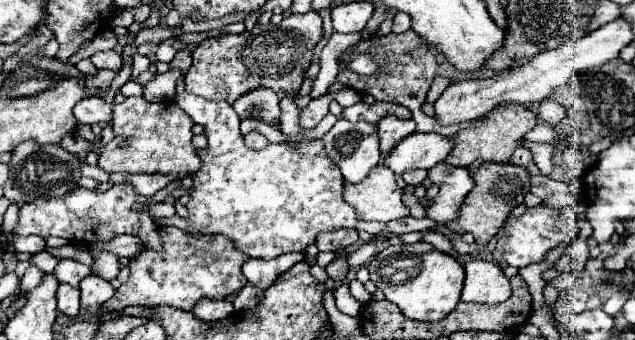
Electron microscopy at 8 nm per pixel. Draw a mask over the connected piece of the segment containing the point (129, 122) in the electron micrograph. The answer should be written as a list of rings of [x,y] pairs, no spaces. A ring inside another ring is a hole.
[[[128,97],[122,105],[114,105],[112,109],[114,139],[104,145],[98,159],[98,165],[106,173],[172,173],[186,177],[198,171],[200,159],[192,145],[194,121],[176,101],[150,103],[144,97]]]

